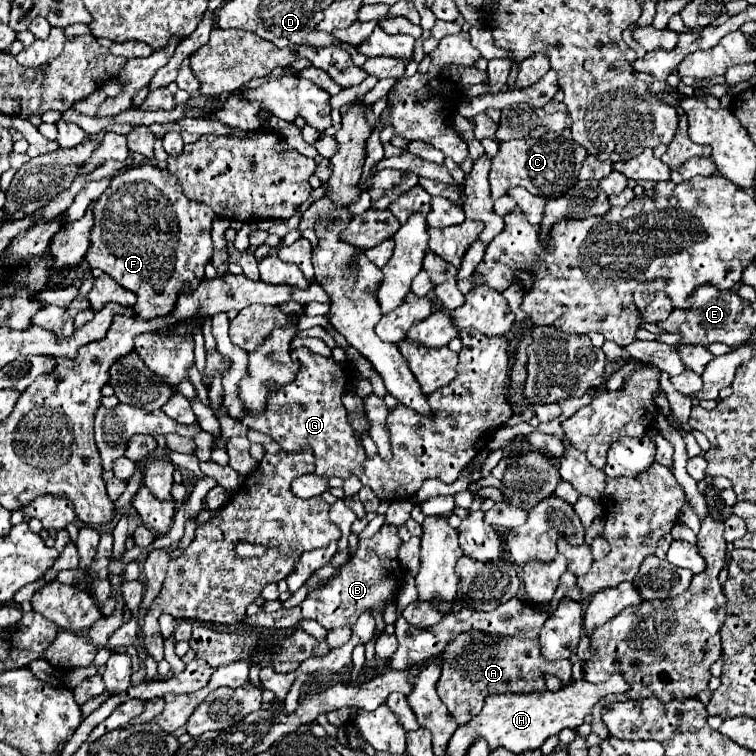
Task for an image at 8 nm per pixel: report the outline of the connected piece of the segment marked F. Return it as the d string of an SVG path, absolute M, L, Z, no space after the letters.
M140 164L128 170L122 170L114 176L106 192L96 200L94 208L94 228L90 232L90 250L86 262L94 268L100 268L112 276L120 286L136 294L136 308L142 320L152 320L156 316L168 316L174 312L178 294L198 288L204 280L204 266L212 258L212 238L210 228L216 214L210 206L202 202L188 200L182 192L182 186L174 180L168 170L160 170L154 164Z

